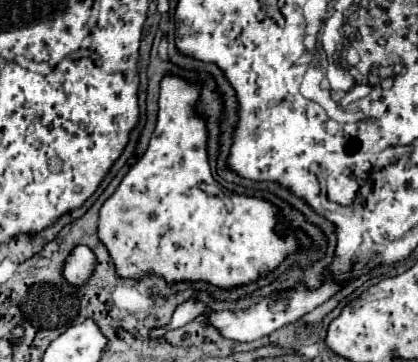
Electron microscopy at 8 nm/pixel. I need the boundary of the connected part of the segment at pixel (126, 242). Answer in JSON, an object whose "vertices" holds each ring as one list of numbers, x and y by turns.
{"vertices":[[166,74,160,80,156,130,150,138,150,146,124,176,116,192,100,208,98,238,108,248,120,278,140,280,144,276,156,274,168,284,202,280,218,288,236,288,252,284,260,276,270,274,290,254,304,248,314,248,312,238,300,228,294,228,290,234,274,230,284,222,284,216,270,200,246,194,212,196,200,188,200,184,216,182,208,164,206,118,196,112,200,92,202,82,190,82,182,76]]}

